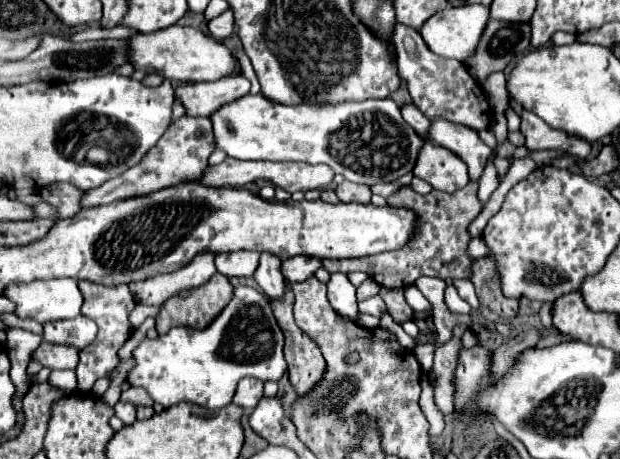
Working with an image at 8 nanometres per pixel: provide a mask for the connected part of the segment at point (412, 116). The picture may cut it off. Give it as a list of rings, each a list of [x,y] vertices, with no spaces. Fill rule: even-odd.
[[[413,104],[403,106],[403,108],[401,108],[401,114],[403,114],[405,122],[411,124],[411,126],[415,128],[415,132],[419,132],[419,136],[423,136],[425,142],[429,142],[429,140],[427,140],[427,124],[429,124],[429,120],[419,112],[419,108],[413,106]]]

